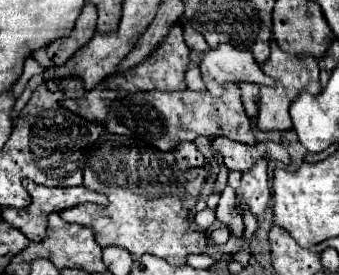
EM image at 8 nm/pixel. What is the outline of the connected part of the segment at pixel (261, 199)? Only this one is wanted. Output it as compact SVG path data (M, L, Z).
M258 161L252 171L242 175L242 191L244 199L248 201L252 213L260 219L262 213L268 207L270 201L270 187L268 187L268 177L266 177L266 161Z

